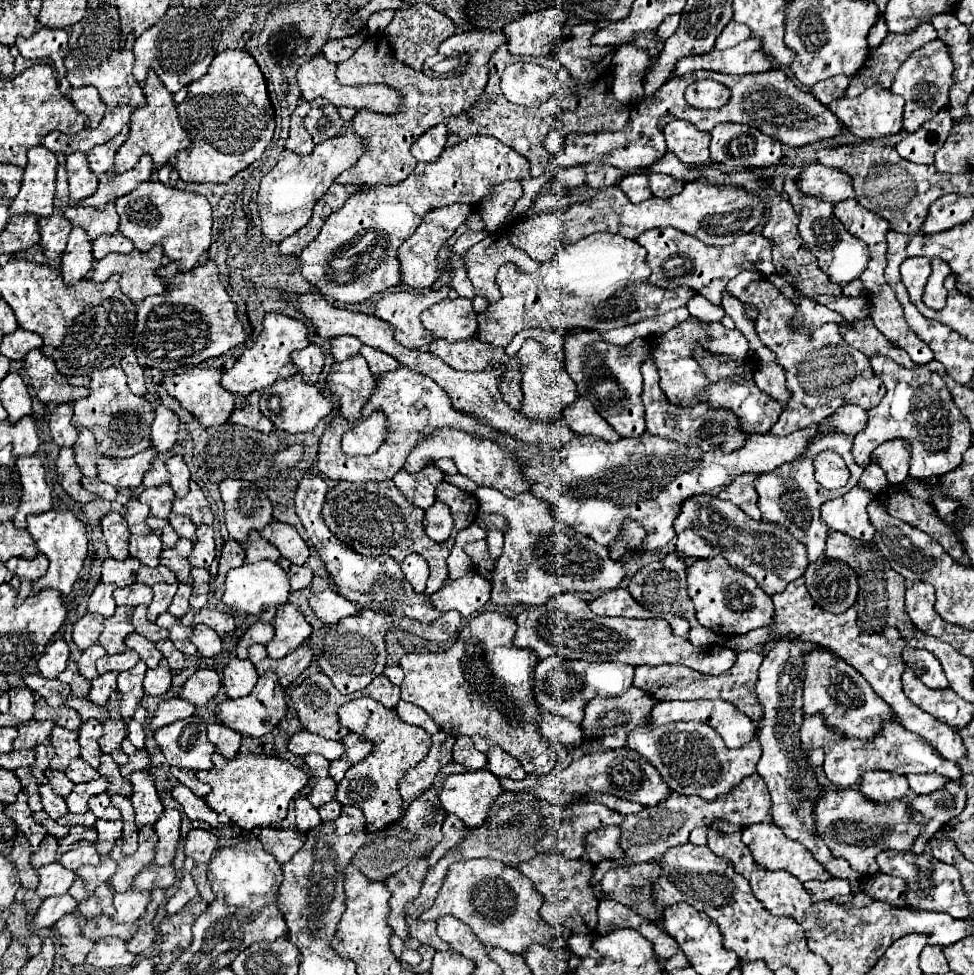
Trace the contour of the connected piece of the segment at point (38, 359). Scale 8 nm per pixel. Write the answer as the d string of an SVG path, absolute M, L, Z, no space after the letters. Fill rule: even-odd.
M32 350L24 358L24 368L30 376L30 384L36 392L36 398L44 404L74 404L80 398L86 398L90 390L86 386L72 386L64 374L56 368L56 364L44 356L40 350Z

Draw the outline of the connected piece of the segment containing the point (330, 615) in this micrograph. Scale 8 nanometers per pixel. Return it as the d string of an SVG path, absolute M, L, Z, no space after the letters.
M324 590L310 598L310 608L326 624L338 624L342 618L358 616L360 608L334 590Z

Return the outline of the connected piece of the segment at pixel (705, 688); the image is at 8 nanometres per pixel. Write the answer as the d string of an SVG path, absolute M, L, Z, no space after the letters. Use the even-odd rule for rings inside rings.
M738 652L736 664L718 676L708 676L700 674L688 666L678 666L678 664L666 664L666 666L640 666L636 668L634 674L634 686L642 688L644 692L650 692L654 700L664 702L664 700L696 700L696 698L710 698L710 700L728 700L734 706L740 706L742 712L746 712L752 722L760 722L764 716L762 704L758 702L756 696L756 682L758 682L758 668L762 664L762 656L756 652Z

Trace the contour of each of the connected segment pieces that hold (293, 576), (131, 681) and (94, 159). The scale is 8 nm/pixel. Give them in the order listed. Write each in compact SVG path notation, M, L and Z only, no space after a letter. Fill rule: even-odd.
M280 558L278 560L282 564L282 568L290 574L290 588L292 590L302 590L302 588L308 588L310 582L312 582L312 568L308 568L306 564L304 566L294 566L292 562L288 562L286 558Z
M140 660L134 668L118 674L118 690L122 694L122 704L120 704L122 718L130 718L136 712L136 708L140 706L140 702L144 698L142 680L144 680L146 670L148 670L148 666L144 664L144 660Z
M124 126L122 132L120 132L116 138L112 138L112 140L106 142L106 144L100 144L100 146L92 148L90 154L88 154L90 168L92 168L96 174L102 174L102 172L112 170L112 168L114 168L114 154L116 154L116 150L128 140L128 136L130 136L130 126Z

